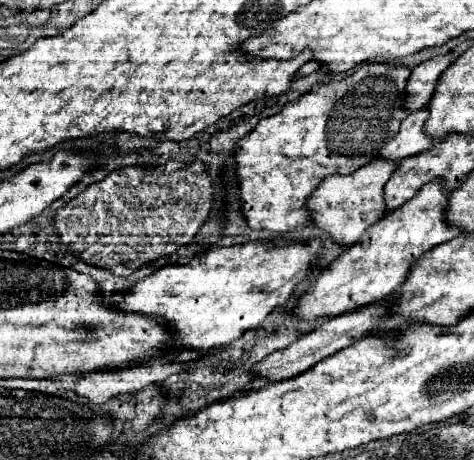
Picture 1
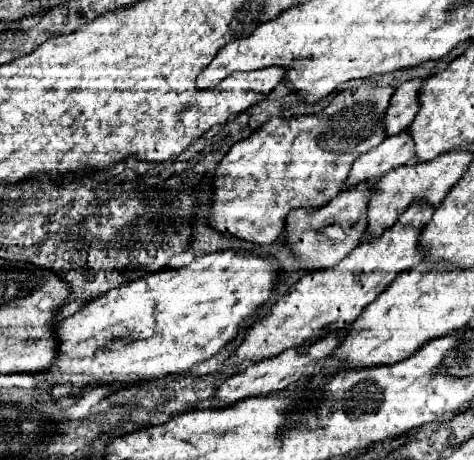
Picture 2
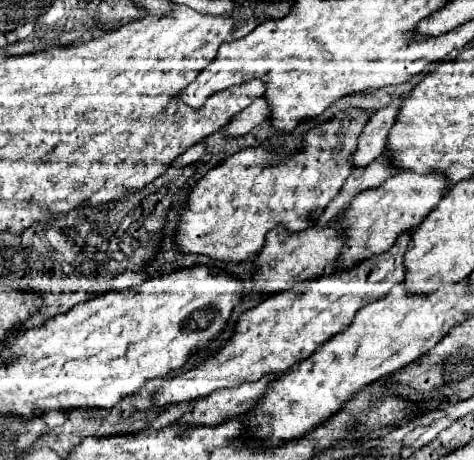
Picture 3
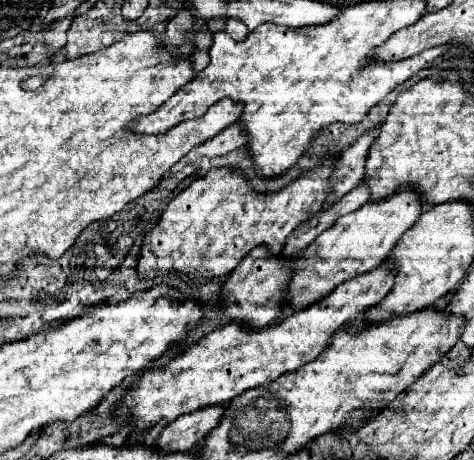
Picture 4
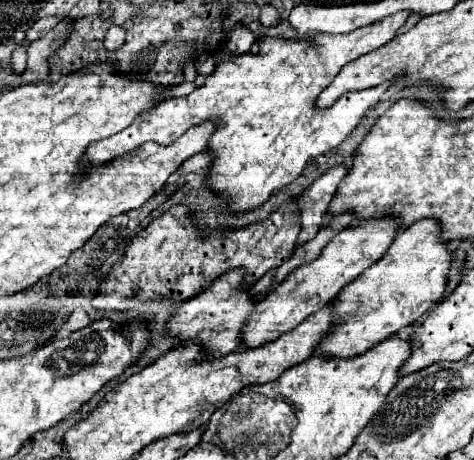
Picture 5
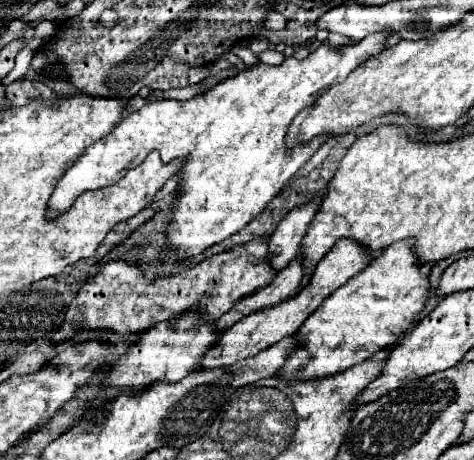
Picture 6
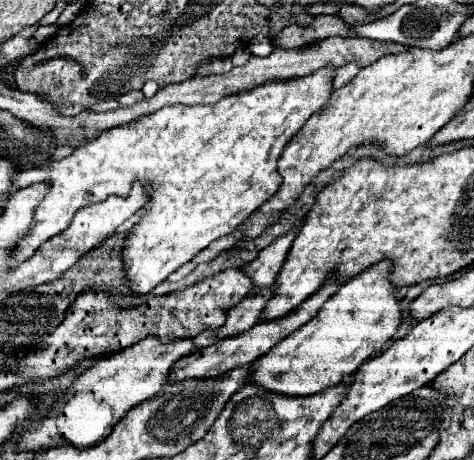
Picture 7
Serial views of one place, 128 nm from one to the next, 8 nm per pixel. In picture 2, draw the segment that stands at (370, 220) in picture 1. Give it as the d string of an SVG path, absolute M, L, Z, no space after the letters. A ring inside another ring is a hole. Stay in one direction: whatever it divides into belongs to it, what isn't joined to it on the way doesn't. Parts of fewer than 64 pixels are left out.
M360 184L360 188L350 188L348 192L340 192L336 198L330 200L330 204L322 206L320 210L288 212L288 216L284 218L284 230L286 230L286 244L290 246L292 254L300 260L296 271L312 272L336 266L360 244L366 232L368 198L370 198L368 186Z

